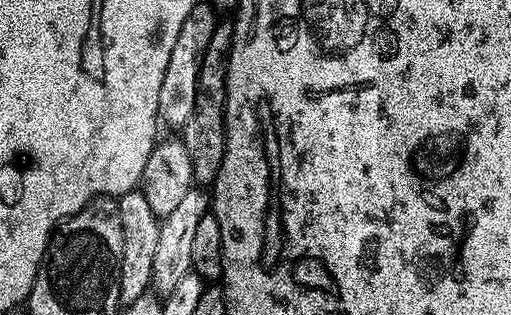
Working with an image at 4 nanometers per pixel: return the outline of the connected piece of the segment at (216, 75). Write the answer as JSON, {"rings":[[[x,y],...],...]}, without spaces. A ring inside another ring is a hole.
{"rings":[[[224,18],[217,23],[214,34],[210,34],[210,46],[206,46],[198,70],[198,90],[194,98],[194,110],[182,129],[186,154],[190,154],[192,179],[200,186],[211,185],[222,166],[222,158],[224,157],[224,99],[226,98],[226,78],[228,77],[228,55],[232,49],[232,35],[235,32],[235,23],[231,19]]]}

